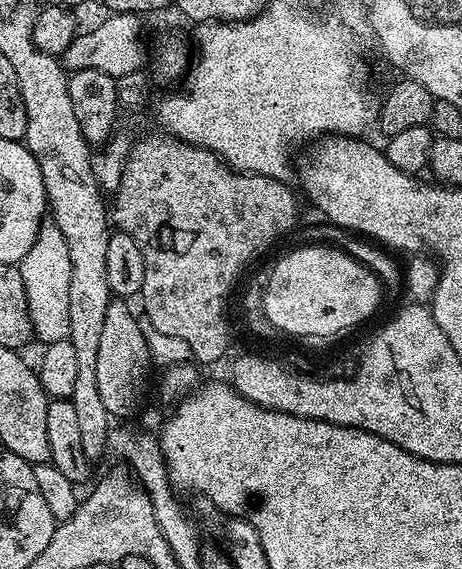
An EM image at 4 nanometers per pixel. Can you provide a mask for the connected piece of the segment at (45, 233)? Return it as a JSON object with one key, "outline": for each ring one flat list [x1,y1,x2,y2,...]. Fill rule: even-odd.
{"outline":[[44,224,39,228,39,235,37,240,33,240,33,248,29,248,27,255,17,263,19,268,19,275,23,281,23,287,25,288,25,300,27,301,27,307,29,308,29,316,31,317,31,328,36,339,40,338,40,343,46,344,48,342,56,342,57,340,65,340,68,338,69,332,69,272,71,271,71,265,69,264,69,248,65,244,65,236,61,236,61,232,53,224]]}

